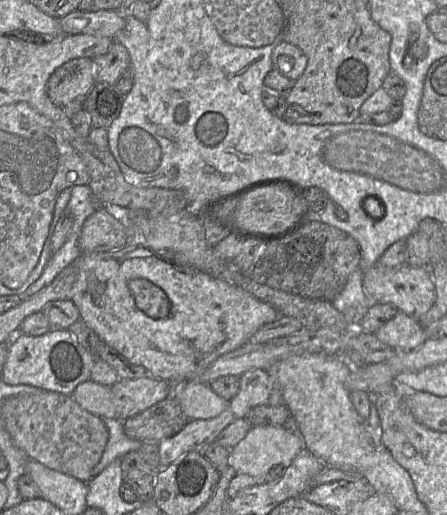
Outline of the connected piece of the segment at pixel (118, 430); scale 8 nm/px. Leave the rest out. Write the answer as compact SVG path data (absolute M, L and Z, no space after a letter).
M100 418L108 430L108 440L100 461L92 469L91 476L98 475L115 459L121 459L130 451L138 451L141 442L130 439L124 432L123 422L117 419Z

